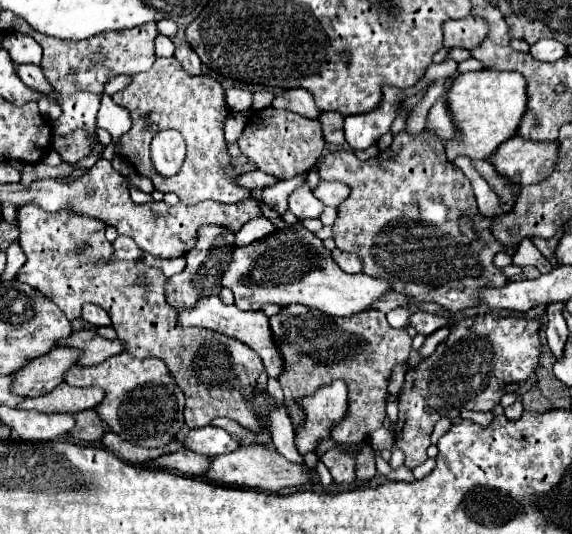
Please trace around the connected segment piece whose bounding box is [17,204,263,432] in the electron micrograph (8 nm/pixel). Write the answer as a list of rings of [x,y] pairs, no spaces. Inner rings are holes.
[[[27,204],[19,212],[19,246],[23,248],[27,262],[25,266],[17,272],[17,280],[33,286],[47,298],[51,298],[69,320],[81,316],[83,304],[91,302],[95,306],[101,306],[103,310],[109,312],[113,320],[113,328],[119,336],[121,342],[125,342],[125,352],[129,352],[135,358],[161,358],[171,376],[175,378],[177,386],[185,394],[185,424],[189,428],[201,428],[211,424],[211,420],[225,416],[235,422],[239,422],[243,428],[251,432],[259,432],[261,426],[253,418],[253,412],[249,410],[249,398],[253,396],[253,384],[257,382],[257,376],[263,370],[263,362],[257,356],[257,352],[249,350],[243,342],[237,342],[233,338],[225,338],[223,334],[217,334],[213,330],[205,328],[183,328],[179,326],[179,316],[175,314],[173,308],[165,302],[163,288],[165,288],[165,274],[157,266],[149,266],[143,260],[133,260],[133,262],[121,262],[113,260],[113,244],[105,238],[105,228],[107,224],[103,220],[91,218],[87,214],[73,212],[69,208],[61,208],[57,212],[47,212],[41,206]],[[85,246],[83,252],[79,248]],[[139,278],[147,278],[147,286],[139,288]]]

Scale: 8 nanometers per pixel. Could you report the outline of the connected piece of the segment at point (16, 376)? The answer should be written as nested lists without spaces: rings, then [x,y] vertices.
[[[55,346],[41,358],[33,358],[13,372],[13,394],[35,398],[51,392],[63,382],[63,374],[77,362],[81,350]]]

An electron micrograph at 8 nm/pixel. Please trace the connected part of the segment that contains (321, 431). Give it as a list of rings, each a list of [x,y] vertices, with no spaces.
[[[333,380],[321,386],[315,396],[305,396],[297,402],[305,414],[305,420],[295,430],[295,446],[301,456],[315,452],[319,440],[331,438],[331,428],[345,418],[347,394],[347,384],[343,380]]]

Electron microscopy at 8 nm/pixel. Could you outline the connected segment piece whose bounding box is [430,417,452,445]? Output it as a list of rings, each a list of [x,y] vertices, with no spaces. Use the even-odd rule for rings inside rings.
[[[445,417],[439,420],[431,434],[431,443],[437,444],[438,440],[450,429],[452,423],[449,418]]]

